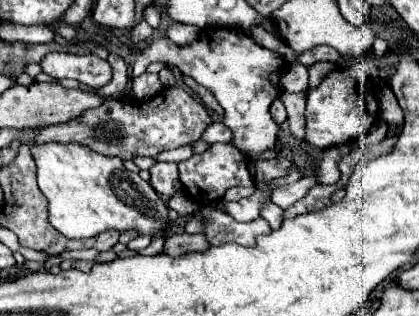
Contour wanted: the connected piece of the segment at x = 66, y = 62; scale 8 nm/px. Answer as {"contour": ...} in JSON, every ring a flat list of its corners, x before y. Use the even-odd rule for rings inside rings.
{"contour":[[52,53,42,59,42,71,52,79,76,79,88,89,100,89,112,79,112,67,106,59,94,53,72,55,72,53]]}

